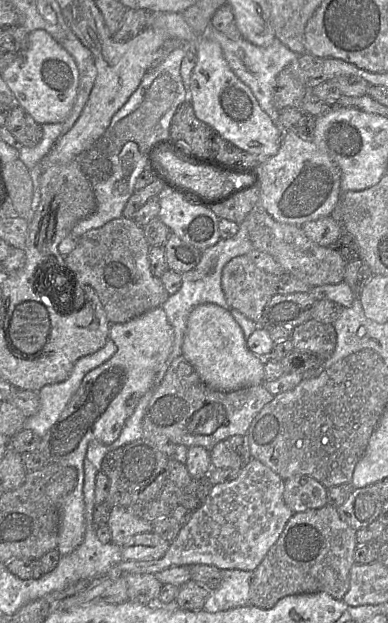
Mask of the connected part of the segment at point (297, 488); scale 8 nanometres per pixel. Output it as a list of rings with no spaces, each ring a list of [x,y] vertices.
[[[295,475],[284,481],[283,500],[293,512],[304,512],[327,505],[327,488],[307,475]]]

